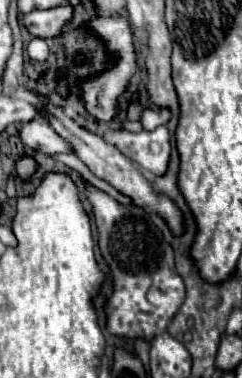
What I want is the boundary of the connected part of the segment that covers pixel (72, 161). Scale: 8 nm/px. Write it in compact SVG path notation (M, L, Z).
M75 150L73 152L66 152L59 155L59 158L56 159L61 164L64 164L68 168L78 172L81 176L88 180L92 185L107 192L110 196L113 196L118 202L121 204L132 204L132 200L118 192L111 184L108 182L97 178L89 168L79 159L77 154L75 154Z

